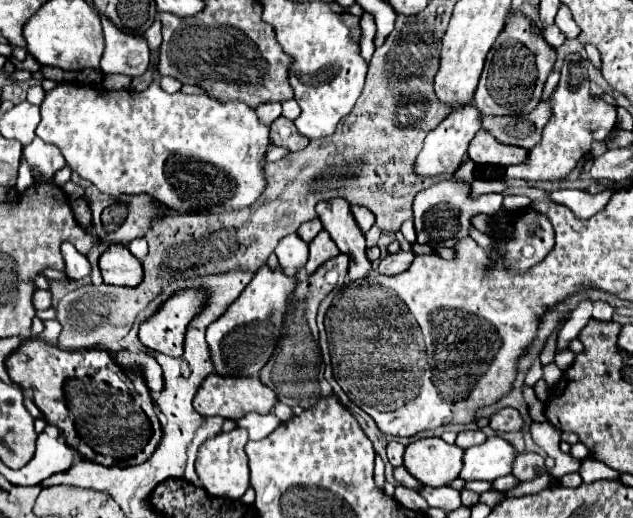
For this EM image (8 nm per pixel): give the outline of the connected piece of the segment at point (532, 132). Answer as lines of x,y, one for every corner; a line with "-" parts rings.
554,70
548,76
544,86
542,102
530,114
514,114
514,116
482,116
482,130
490,132
498,142
518,148
534,148
542,138
542,128
550,118
550,94
558,84
560,72

